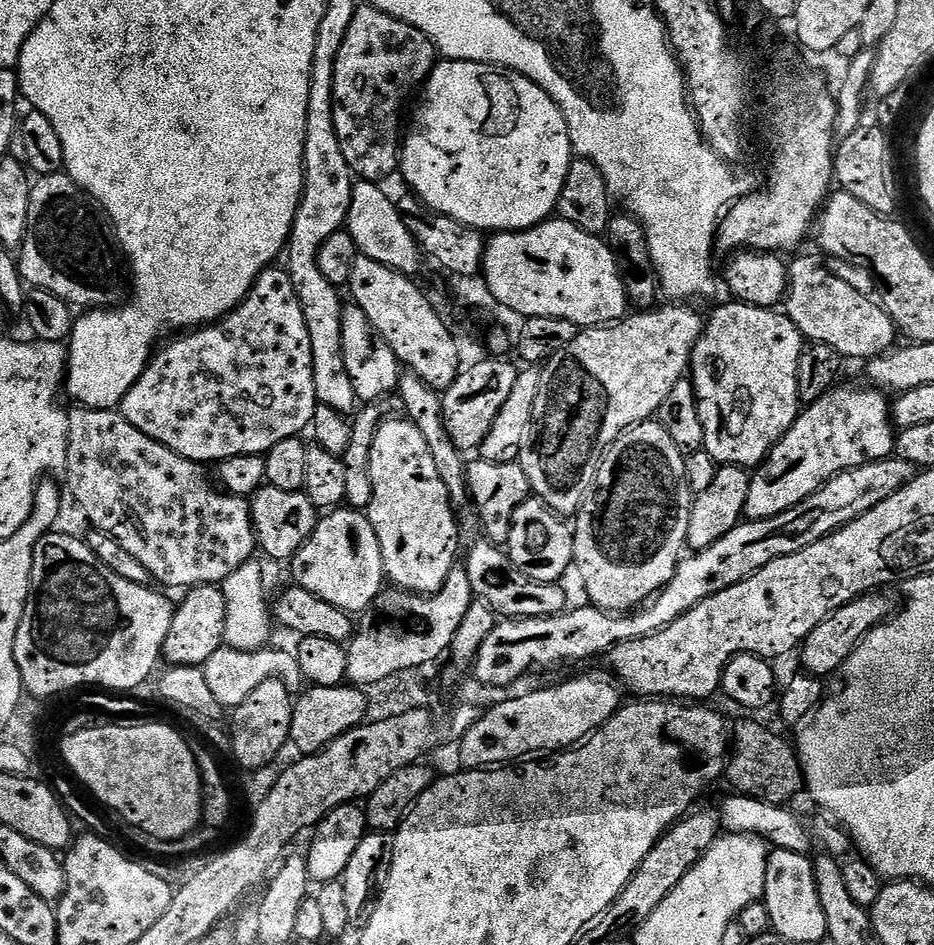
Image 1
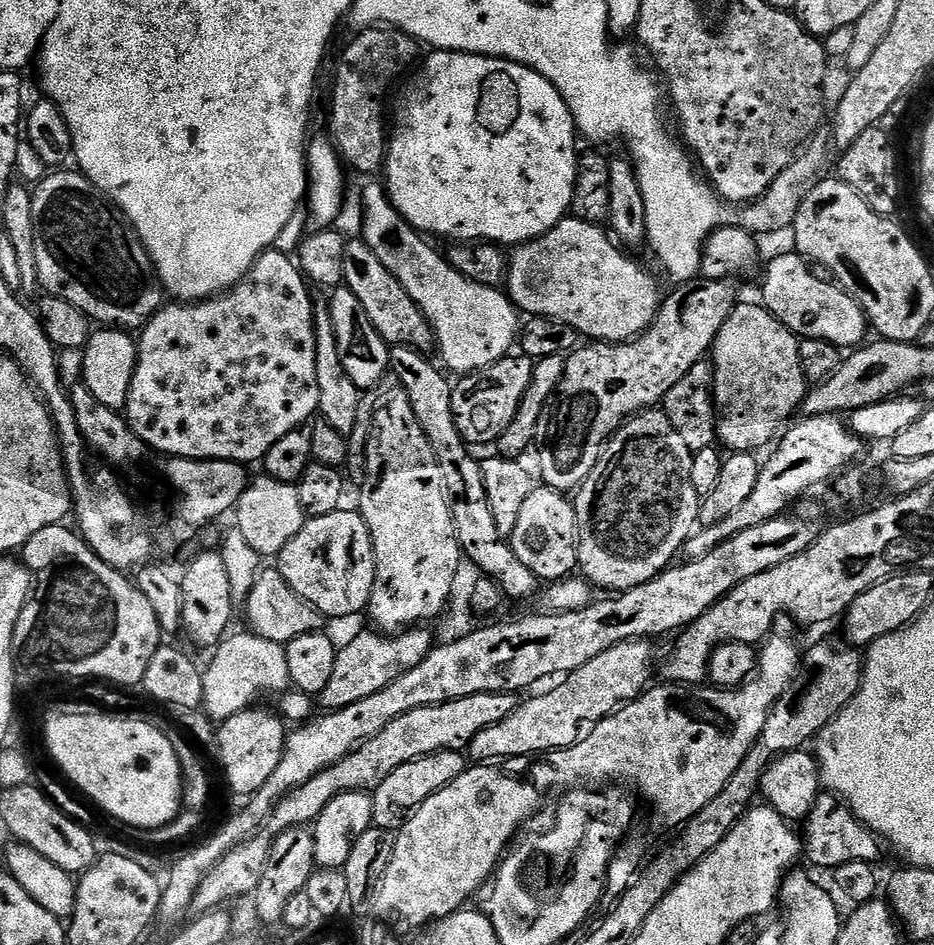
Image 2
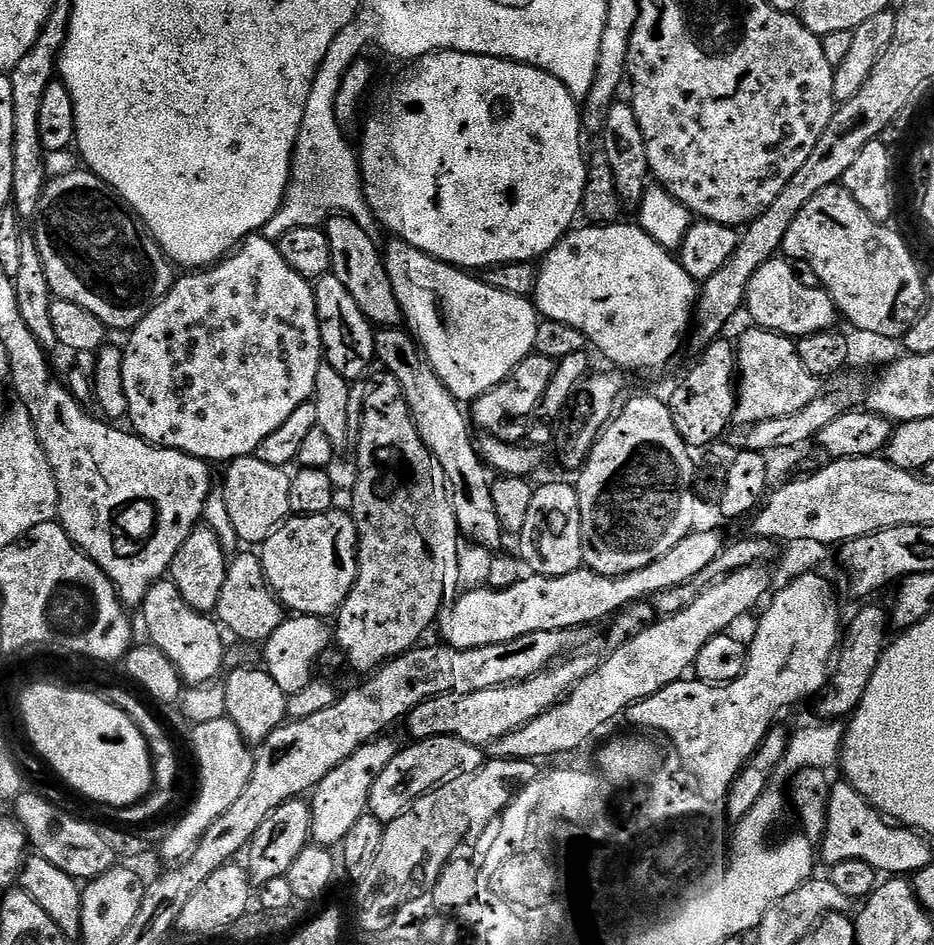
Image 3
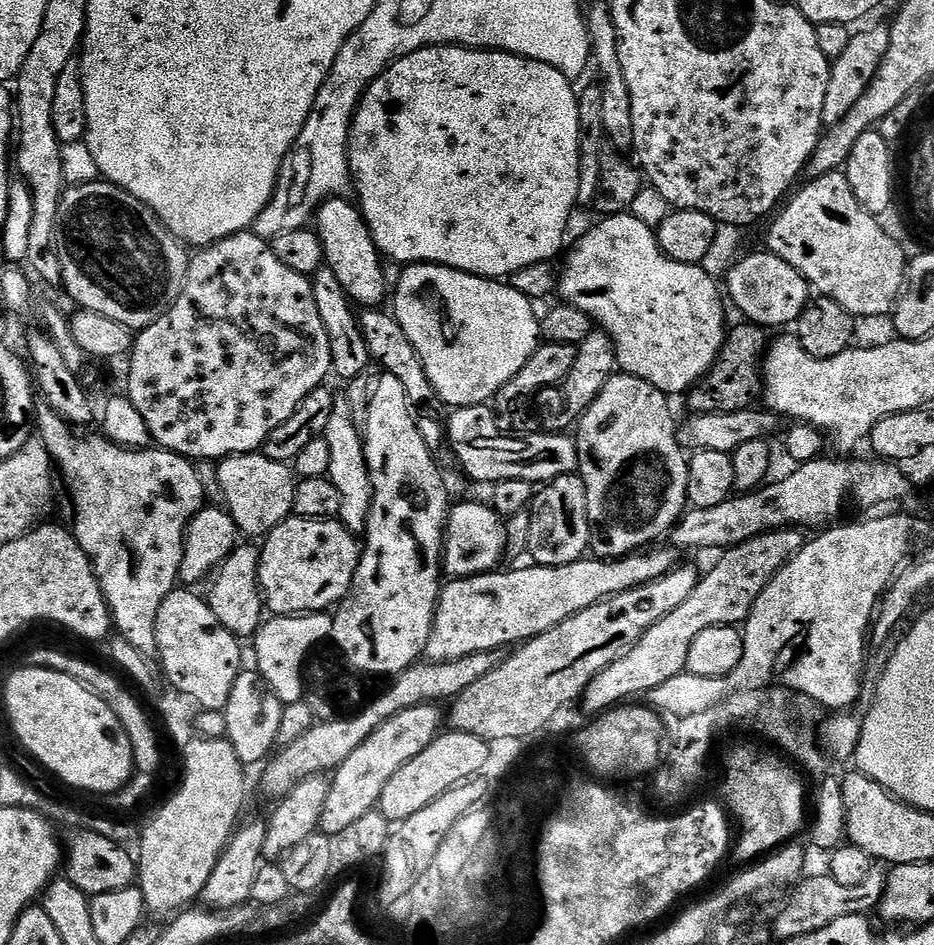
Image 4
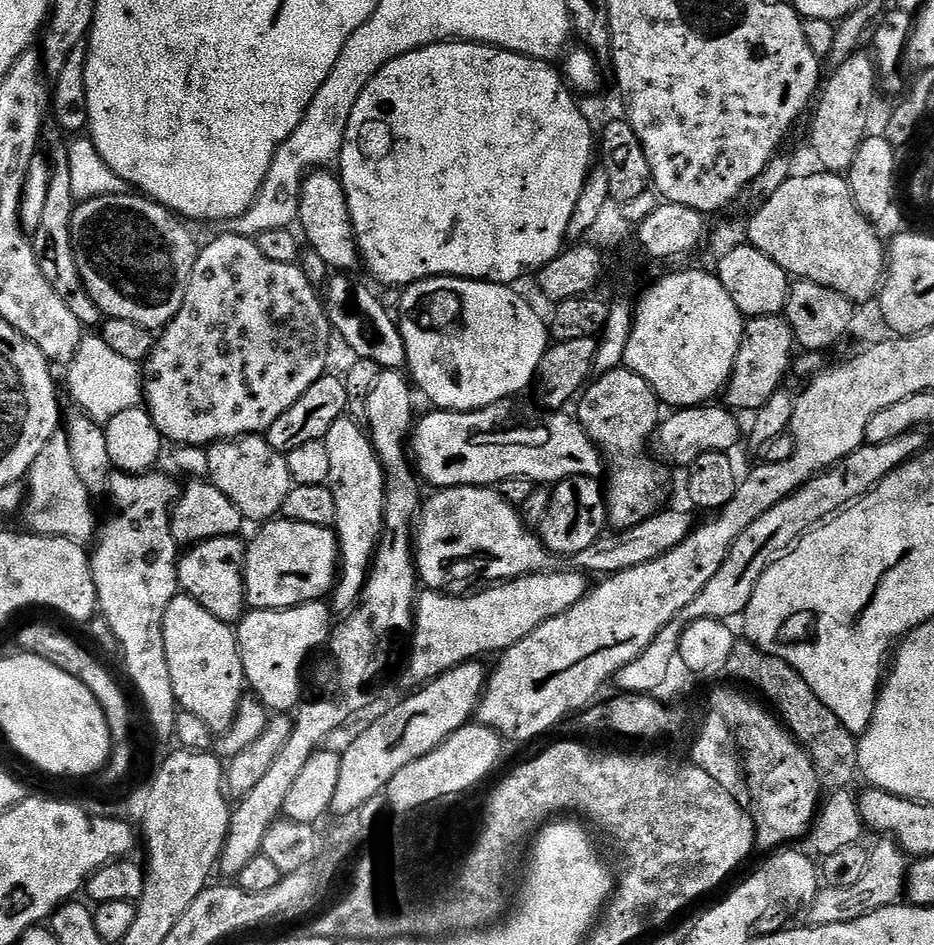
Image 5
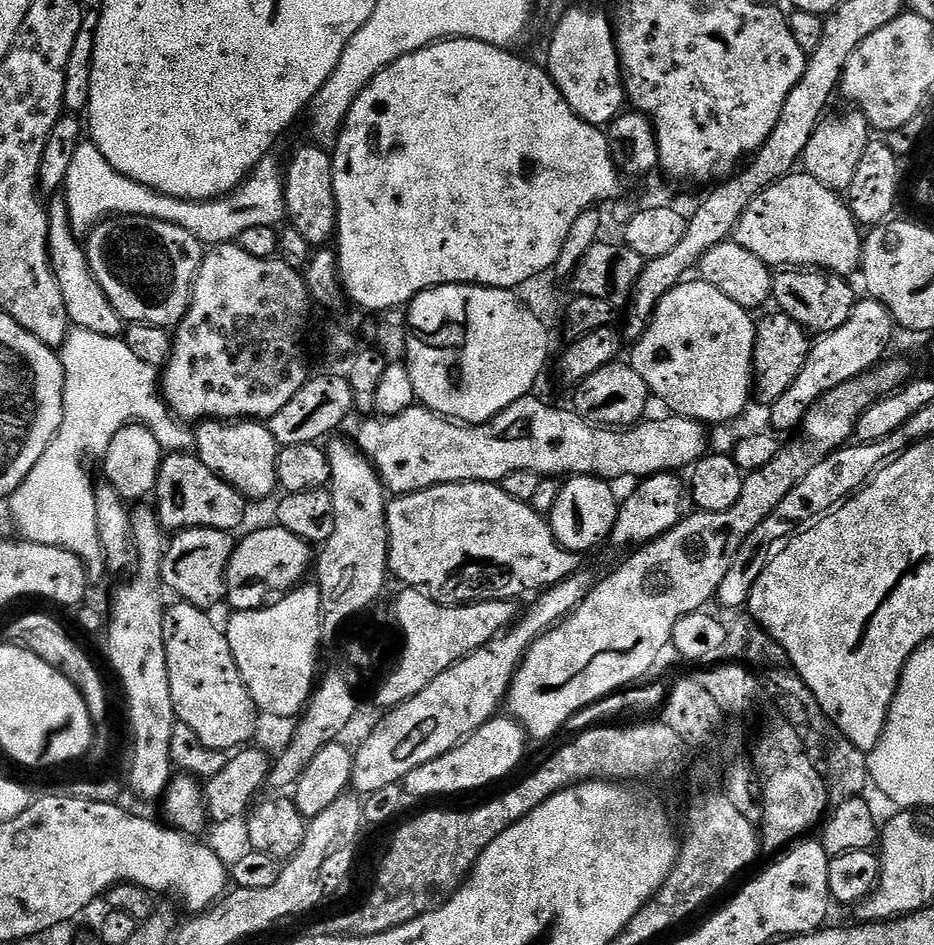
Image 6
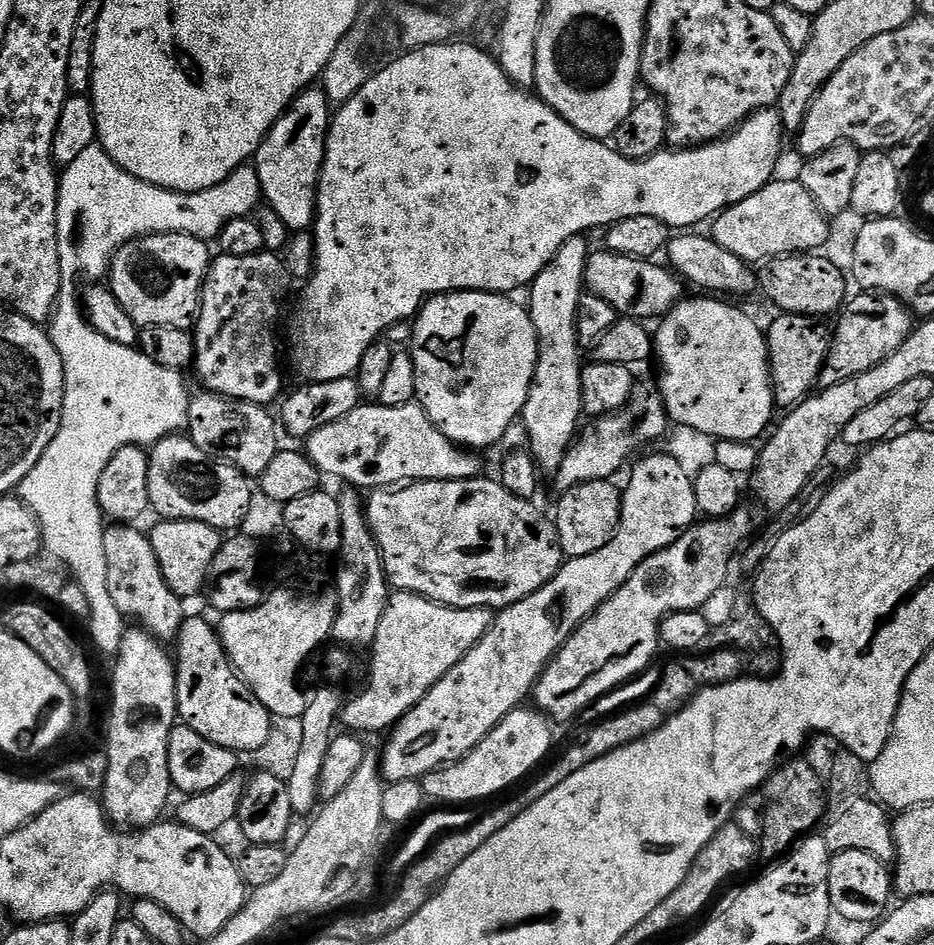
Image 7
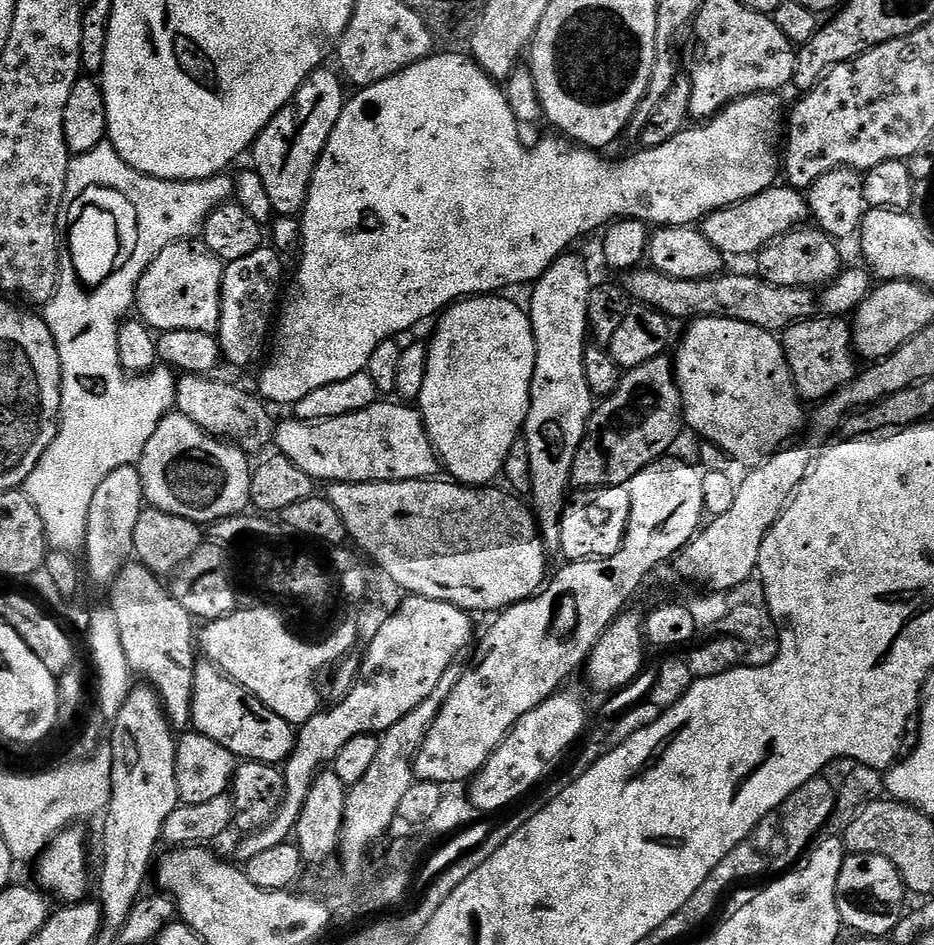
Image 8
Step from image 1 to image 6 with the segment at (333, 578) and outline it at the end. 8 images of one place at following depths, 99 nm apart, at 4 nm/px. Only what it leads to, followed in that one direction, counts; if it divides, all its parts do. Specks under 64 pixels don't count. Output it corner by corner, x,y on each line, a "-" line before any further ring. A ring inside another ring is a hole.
279,526
271,527
260,528
249,536
239,537
224,578
224,594
229,609
249,612
262,608
277,594
297,587
307,577
304,576
307,572
309,575
314,564
314,552
310,545
298,538
298,534
290,534
290,530

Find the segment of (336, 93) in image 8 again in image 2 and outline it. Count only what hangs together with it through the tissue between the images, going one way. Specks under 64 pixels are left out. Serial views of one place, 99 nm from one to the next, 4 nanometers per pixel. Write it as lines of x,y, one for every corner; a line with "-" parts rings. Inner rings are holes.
362,238
348,240
346,246
346,260
342,262
344,271
344,284
362,302
366,314
370,314
370,322
374,322
374,330
389,346
401,348
415,348
417,352
431,353
434,348
432,327
426,322
426,318
412,298
402,290
398,278
378,262
374,250
366,246

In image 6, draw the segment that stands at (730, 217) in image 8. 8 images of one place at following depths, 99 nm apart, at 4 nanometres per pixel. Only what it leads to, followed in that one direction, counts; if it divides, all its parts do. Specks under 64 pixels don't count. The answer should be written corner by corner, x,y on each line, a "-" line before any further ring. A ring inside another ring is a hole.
807,174
796,175
783,176
779,182
758,193
754,202
746,206
742,218
736,224
735,244
750,250
754,258
762,258
762,262
769,266
820,269
835,272
837,276
851,277
851,272
860,268
861,225
857,224
841,193
835,192
833,188
827,188
825,184
818,182
818,178

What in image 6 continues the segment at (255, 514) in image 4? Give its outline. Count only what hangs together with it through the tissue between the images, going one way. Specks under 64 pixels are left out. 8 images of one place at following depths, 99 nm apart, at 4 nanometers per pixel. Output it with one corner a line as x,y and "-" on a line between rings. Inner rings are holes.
206,420
197,423
194,431
195,455
199,456
206,466
210,466
210,470
214,470
218,478
241,492
245,501
264,500
272,491
277,491
276,459
280,448
274,434
270,434
267,423
259,420

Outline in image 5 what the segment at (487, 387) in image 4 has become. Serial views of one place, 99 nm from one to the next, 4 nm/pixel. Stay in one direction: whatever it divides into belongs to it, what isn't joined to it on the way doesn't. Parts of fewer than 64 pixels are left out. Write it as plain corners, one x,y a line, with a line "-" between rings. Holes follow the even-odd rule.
431,276
425,280
419,280
407,285
400,296
400,312
398,323
400,333
406,342
406,354
408,355
407,371
410,380
419,391
423,392
424,399
429,405
445,412
476,412
480,408
490,408
499,405
499,400
507,396
516,396
523,388
533,387
536,372
540,369
540,363
545,352
550,347
550,328
544,320
516,293
515,287
507,284
491,284
489,280
462,280
459,276

